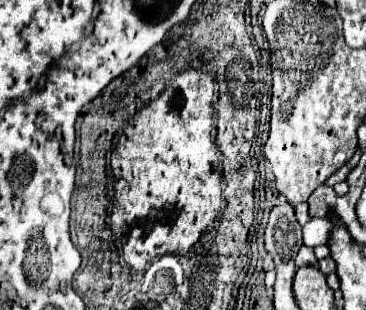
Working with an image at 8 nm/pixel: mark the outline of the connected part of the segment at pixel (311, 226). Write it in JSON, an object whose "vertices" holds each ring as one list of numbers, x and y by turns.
{"vertices":[[311,217,309,223,303,227,303,243,307,247,327,245,333,231,333,221,329,217]]}

